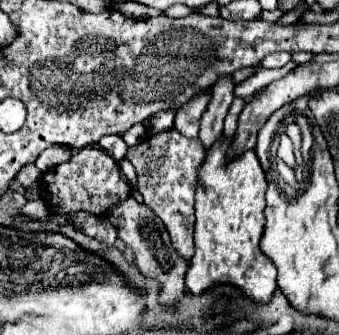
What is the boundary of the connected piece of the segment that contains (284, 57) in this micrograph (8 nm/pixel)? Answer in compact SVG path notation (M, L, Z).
M276 52L267 55L262 61L261 66L267 69L280 68L291 60L291 55L287 52Z

